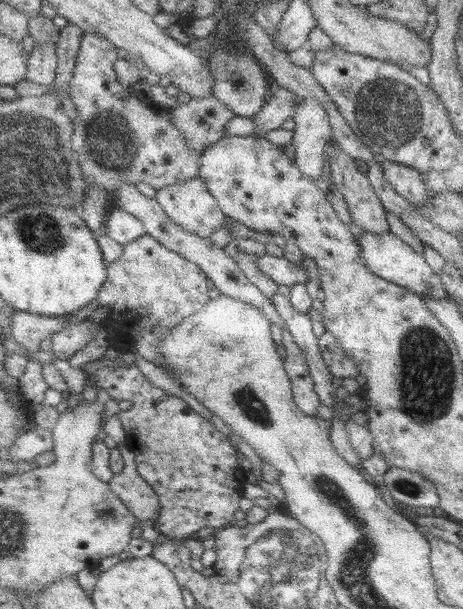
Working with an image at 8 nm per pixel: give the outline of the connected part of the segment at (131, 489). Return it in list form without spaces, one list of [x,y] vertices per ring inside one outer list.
[[[125,443],[118,448],[124,453],[126,466],[124,472],[115,475],[110,482],[112,488],[138,519],[148,522],[157,520],[163,508],[159,494],[138,472],[134,450],[130,450]]]

